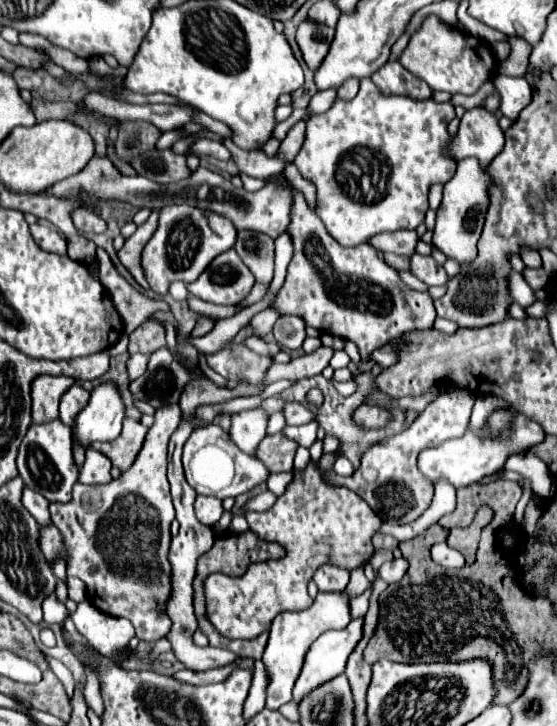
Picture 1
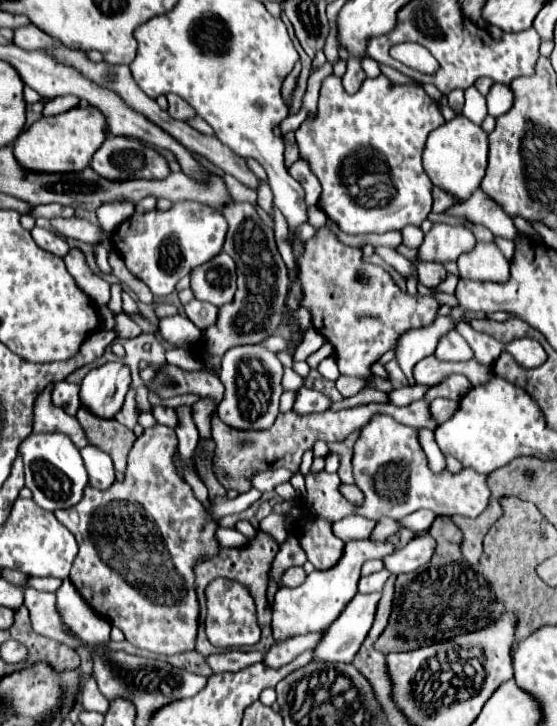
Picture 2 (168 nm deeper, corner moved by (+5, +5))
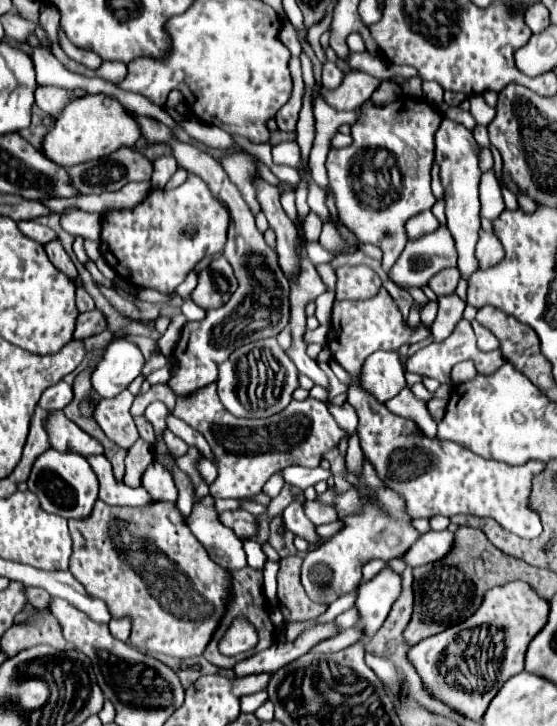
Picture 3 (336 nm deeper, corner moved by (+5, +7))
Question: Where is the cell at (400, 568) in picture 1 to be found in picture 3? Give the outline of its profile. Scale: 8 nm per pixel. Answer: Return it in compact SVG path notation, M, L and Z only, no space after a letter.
M449 529L429 531L403 555L403 559L407 561L409 567L435 563L451 553L453 543L455 543L455 533L451 533Z

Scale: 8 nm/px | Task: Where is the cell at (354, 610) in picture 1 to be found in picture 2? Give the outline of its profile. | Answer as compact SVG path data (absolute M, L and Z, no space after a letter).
M387 569L377 571L377 573L371 573L369 577L361 577L361 581L359 581L359 593L369 595L369 593L381 591L383 583L387 581L387 577L389 577L389 571Z

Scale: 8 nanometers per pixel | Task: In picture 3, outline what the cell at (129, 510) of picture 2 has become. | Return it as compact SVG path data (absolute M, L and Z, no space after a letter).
M97 501L89 519L69 521L69 533L73 539L73 553L69 557L71 575L89 595L103 599L113 617L133 617L129 639L133 647L149 651L149 641L155 637L155 653L177 659L203 655L233 599L233 591L229 589L229 573L211 561L205 547L193 537L177 505L155 501L147 507L111 507Z

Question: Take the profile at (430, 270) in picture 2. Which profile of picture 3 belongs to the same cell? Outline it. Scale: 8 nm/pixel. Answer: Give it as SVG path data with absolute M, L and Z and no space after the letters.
M455 267L451 269L443 269L441 273L437 273L431 281L429 287L437 293L437 295L451 295L455 293L455 287L459 283L459 271Z

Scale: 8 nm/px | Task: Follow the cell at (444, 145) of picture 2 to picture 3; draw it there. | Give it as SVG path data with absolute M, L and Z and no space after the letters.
M443 119L441 127L435 135L435 161L441 167L441 183L445 189L445 213L447 213L447 227L455 239L457 245L457 269L461 271L461 277L469 281L469 277L479 271L479 261L475 257L475 245L477 245L477 233L479 233L479 153L475 145L473 133L463 127L461 123L455 123L451 119Z

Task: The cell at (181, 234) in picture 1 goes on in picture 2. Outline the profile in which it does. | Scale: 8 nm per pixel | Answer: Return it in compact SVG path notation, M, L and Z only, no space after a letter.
M175 203L169 211L149 211L145 215L133 213L129 221L113 231L113 247L125 259L129 271L139 277L155 297L169 295L177 281L201 263L213 259L221 249L227 233L227 223L221 211L201 203Z

